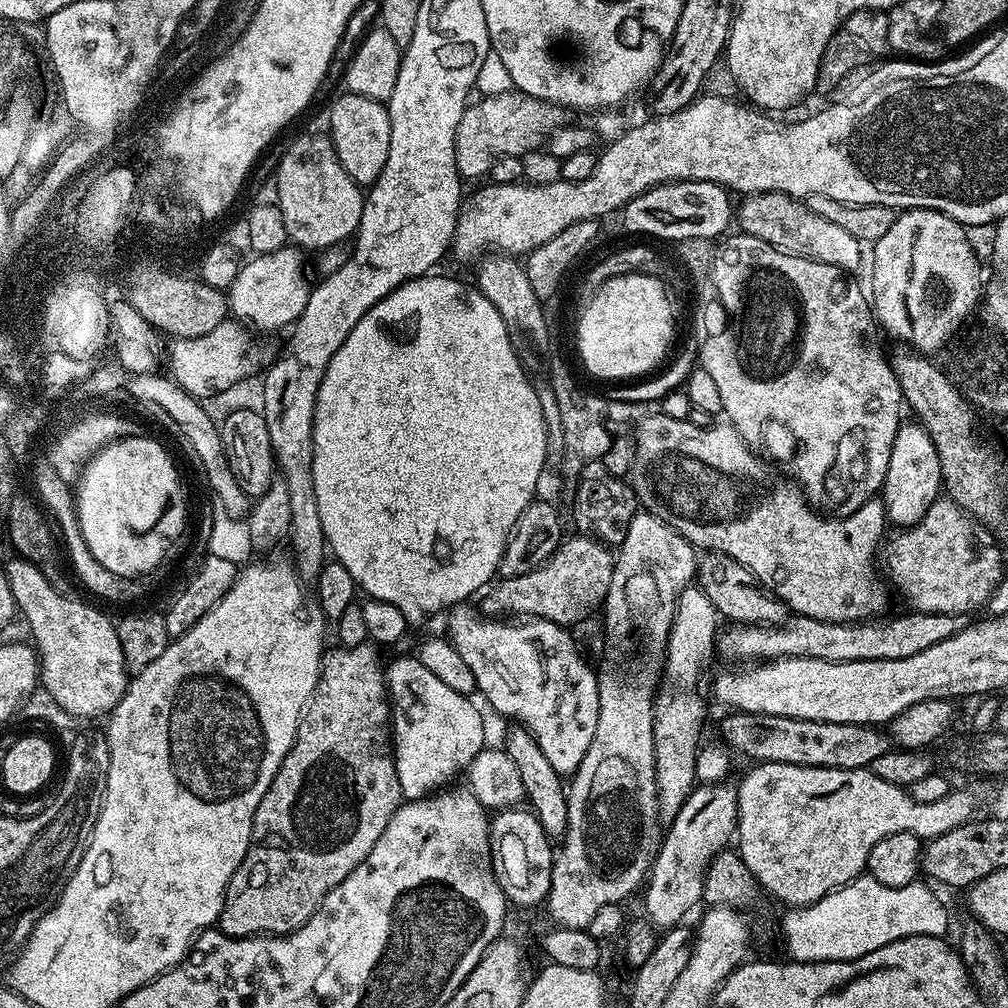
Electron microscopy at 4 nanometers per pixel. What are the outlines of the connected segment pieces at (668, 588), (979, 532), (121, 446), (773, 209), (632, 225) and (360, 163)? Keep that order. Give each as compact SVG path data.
M640 510L637 511L629 524L628 533L625 540L615 549L614 578L610 578L610 590L606 594L602 605L604 612L604 628L608 631L608 645L604 648L604 672L598 676L598 730L594 730L594 738L590 742L590 750L586 750L586 758L578 766L578 770L572 773L570 783L567 785L568 794L568 828L563 834L562 843L555 853L552 862L552 881L546 901L546 909L550 915L556 919L555 923L561 928L583 928L587 929L590 918L594 918L601 906L620 904L624 899L645 883L646 877L651 869L656 856L660 853L660 841L662 839L662 821L658 802L656 801L656 767L654 766L654 702L656 701L656 689L660 683L664 658L668 650L668 635L674 622L676 613L676 603L682 594L693 583L696 566L698 563L697 549L692 544L682 538L682 534L674 531L666 522L662 522L654 514Z
M938 498L926 510L917 524L905 527L892 541L889 539L882 548L882 560L888 563L891 583L904 591L911 607L918 612L941 612L947 616L964 616L975 608L983 609L996 592L996 587L1005 579L1004 556L997 537L980 521L968 515L963 508L947 498Z
M148 434L114 441L84 469L75 489L86 544L107 570L124 576L155 572L184 528L184 488L172 456Z
M758 192L745 195L741 200L744 200L738 204L738 224L740 220L739 231L741 233L762 238L770 246L783 252L818 262L826 262L830 266L838 266L848 274L852 274L852 271L859 266L861 241L856 240L854 234L842 230L842 226L837 226L835 222L830 222L826 218L820 217L819 214L814 214L814 210L810 210L803 199L790 196L786 192Z
M694 179L677 180L658 184L648 192L635 196L624 205L622 216L628 219L630 231L641 232L644 236L657 236L660 240L673 242L690 238L706 238L711 241L715 236L723 237L729 231L728 223L731 220L733 223L734 204L728 201L727 195L729 193L723 184Z
M347 90L341 92L328 112L327 131L346 174L355 184L371 186L382 174L382 166L386 166L386 154L390 154L390 114L379 100Z

